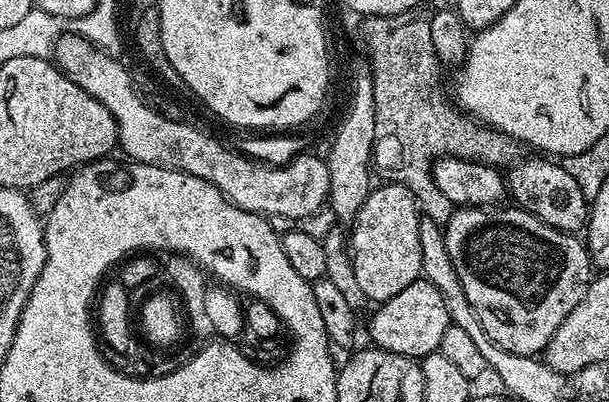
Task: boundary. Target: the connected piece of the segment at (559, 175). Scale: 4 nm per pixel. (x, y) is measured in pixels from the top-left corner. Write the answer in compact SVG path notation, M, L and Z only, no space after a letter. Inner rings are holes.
M533 155L530 161L527 159L517 161L507 173L507 193L510 198L514 197L517 200L514 202L520 208L559 231L577 235L586 228L590 202L585 199L579 183L556 160L542 159L540 156Z

